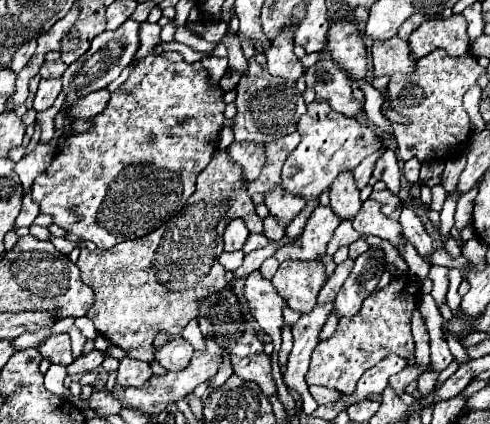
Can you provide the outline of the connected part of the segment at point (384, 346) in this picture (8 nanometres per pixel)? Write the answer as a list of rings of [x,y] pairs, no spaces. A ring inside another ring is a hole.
[[[409,275],[395,277],[387,287],[369,295],[363,301],[359,315],[341,319],[331,339],[319,341],[307,371],[307,385],[323,385],[343,395],[351,395],[361,375],[377,365],[383,357],[395,353],[399,357],[411,357],[415,353],[411,335],[411,313],[419,303],[417,279]]]

